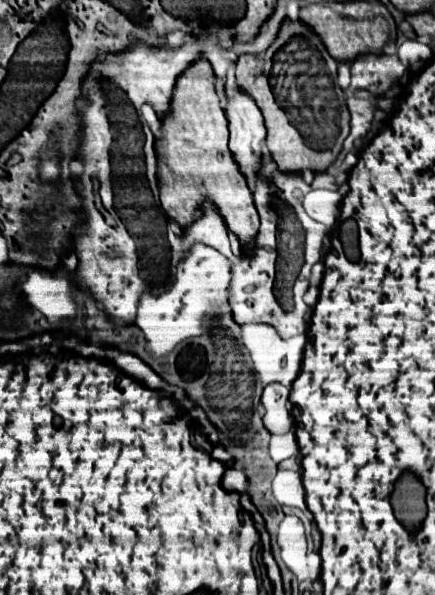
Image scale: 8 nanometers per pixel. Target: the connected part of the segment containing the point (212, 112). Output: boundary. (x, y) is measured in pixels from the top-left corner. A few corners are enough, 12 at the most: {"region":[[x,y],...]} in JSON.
{"region":[[214,74],[176,82],[158,144],[160,206],[180,228],[212,202],[252,254],[258,212],[228,150]]}

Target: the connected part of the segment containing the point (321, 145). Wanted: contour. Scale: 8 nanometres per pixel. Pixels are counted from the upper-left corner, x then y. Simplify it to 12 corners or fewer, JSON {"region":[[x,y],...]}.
{"region":[[300,20],[236,86],[280,172],[326,172],[350,132],[338,62]]}

